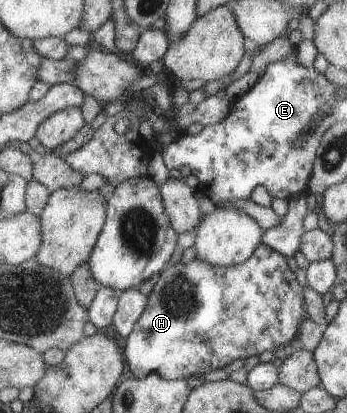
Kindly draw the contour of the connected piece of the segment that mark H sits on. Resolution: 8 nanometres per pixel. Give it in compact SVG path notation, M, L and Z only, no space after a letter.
M260 243L246 258L244 262L231 266L213 266L209 263L196 260L195 257L188 263L177 262L169 264L163 268L158 280L154 283L150 293L147 295L147 304L140 317L134 322L132 331L125 337L124 348L126 367L138 378L148 374L156 374L167 380L184 379L192 374L203 374L214 369L220 369L234 359L246 359L250 355L260 355L262 351L274 351L278 345L288 344L290 339L294 339L298 325L302 321L302 291L300 285L296 283L296 277L292 271L288 271L288 265L284 257L276 250L269 248L266 244Z

